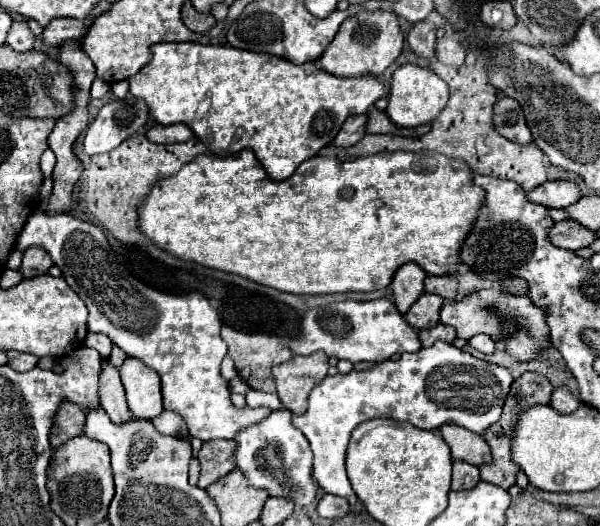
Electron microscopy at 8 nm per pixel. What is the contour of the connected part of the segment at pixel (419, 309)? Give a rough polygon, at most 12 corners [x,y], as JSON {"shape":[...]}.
{"shape":[[422,294],[406,312],[412,328],[438,324],[444,300]]}

